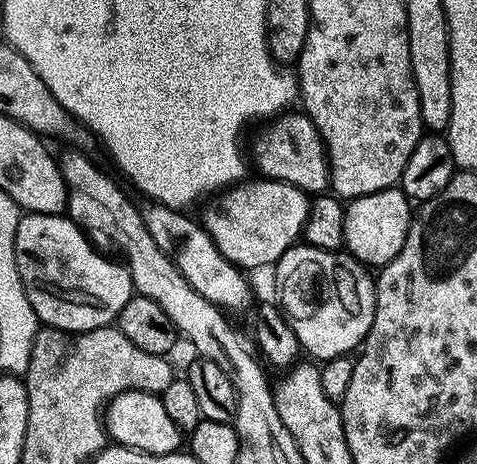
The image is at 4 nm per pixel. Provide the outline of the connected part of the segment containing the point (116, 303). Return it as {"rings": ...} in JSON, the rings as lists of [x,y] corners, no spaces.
{"rings":[[[37,213],[21,216],[16,240],[16,262],[24,290],[41,326],[63,333],[89,333],[107,329],[119,322],[123,309],[134,296],[131,275],[123,264],[115,265],[114,262],[107,261],[91,243],[93,244],[89,234],[67,216]]]}

